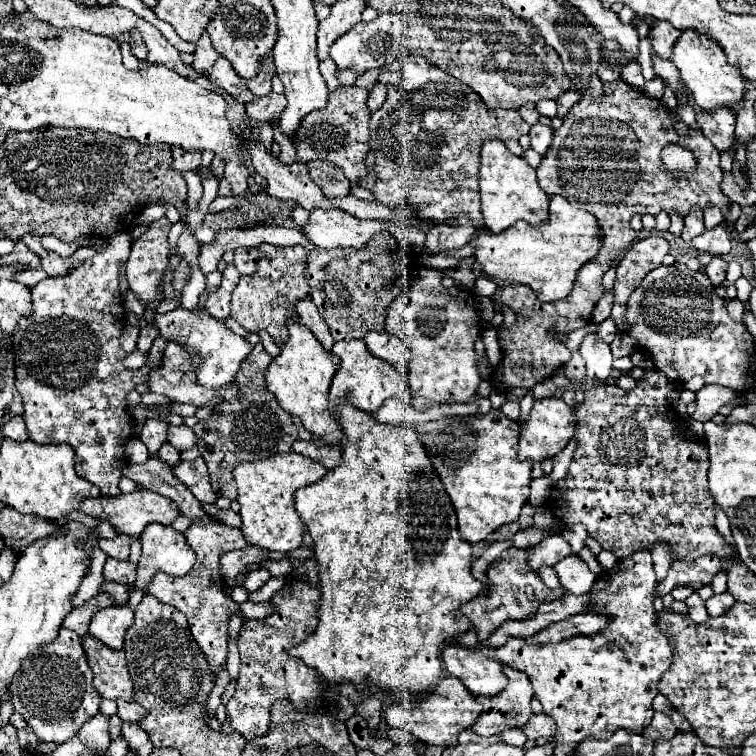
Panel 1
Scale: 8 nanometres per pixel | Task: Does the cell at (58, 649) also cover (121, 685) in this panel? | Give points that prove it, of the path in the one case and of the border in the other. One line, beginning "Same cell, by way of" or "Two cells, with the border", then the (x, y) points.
Two cells, with the border (82, 637), (83, 648), (85, 649), (85, 654), (87, 654), (87, 662), (94, 674), (94, 685), (102, 698)

